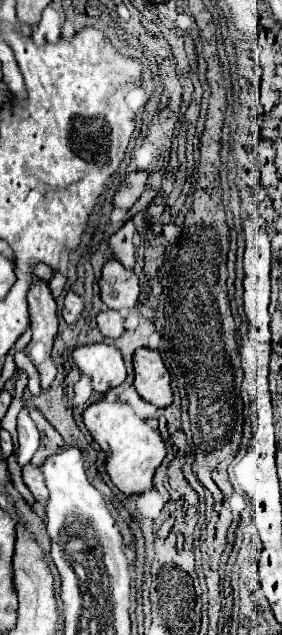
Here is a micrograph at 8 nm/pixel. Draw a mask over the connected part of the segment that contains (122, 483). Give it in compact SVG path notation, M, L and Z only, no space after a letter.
M99 400L83 412L83 424L93 440L107 454L107 474L111 482L125 494L135 496L153 488L153 474L165 458L165 442L157 430L147 426L129 404Z

